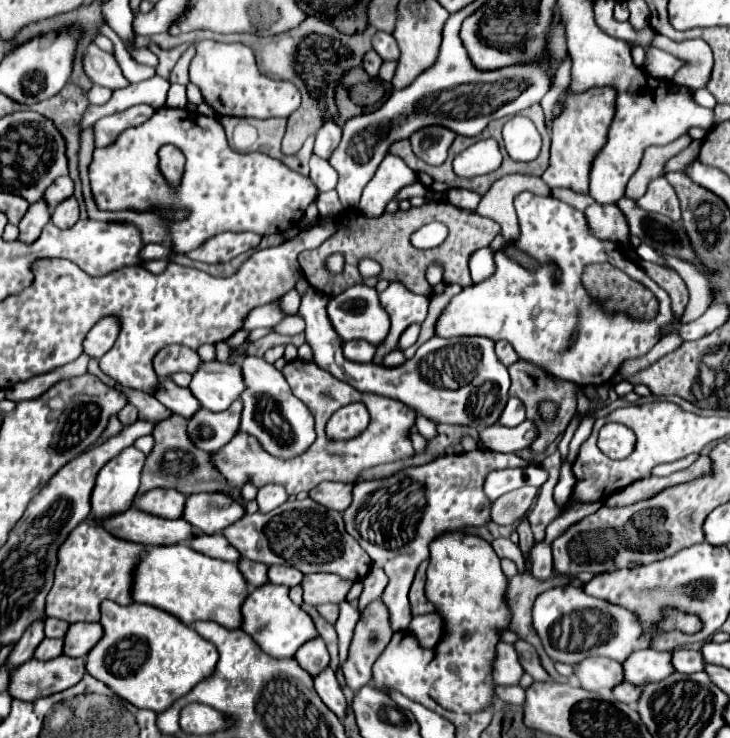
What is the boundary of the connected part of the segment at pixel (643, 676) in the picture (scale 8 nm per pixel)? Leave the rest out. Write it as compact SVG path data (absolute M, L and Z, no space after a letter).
M653 648L631 654L631 658L627 658L623 666L625 666L625 680L635 686L661 682L663 678L675 672L675 666L671 662L671 652L659 652Z

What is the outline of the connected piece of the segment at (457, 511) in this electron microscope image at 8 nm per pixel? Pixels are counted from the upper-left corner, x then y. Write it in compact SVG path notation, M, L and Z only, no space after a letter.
M471 450L441 456L431 464L409 468L385 480L357 482L353 486L353 502L343 512L345 526L369 554L373 564L381 566L389 576L389 584L381 598L389 608L393 630L407 630L413 618L407 592L419 564L429 558L429 544L445 532L485 526L491 522L491 500L483 492L483 482L489 472L511 466L525 468L529 462L517 454Z

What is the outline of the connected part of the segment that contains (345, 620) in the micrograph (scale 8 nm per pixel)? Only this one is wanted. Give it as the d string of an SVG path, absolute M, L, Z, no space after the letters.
M341 602L339 608L341 608L339 620L335 622L335 628L337 628L337 634L339 634L339 668L337 668L335 674L339 684L344 687L345 679L343 672L341 672L341 666L347 660L347 650L349 650L349 642L351 642L351 634L353 634L355 622L359 620L359 610L351 608L349 602Z

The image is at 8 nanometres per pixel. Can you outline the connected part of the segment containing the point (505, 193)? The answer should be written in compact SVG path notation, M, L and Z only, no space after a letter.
M507 174L499 178L497 182L493 182L493 186L481 198L481 204L477 206L477 214L501 224L501 233L489 245L492 250L497 251L502 248L506 244L505 238L517 236L519 224L517 224L513 201L519 192L525 192L525 190L539 192L539 194L551 194L551 188L539 176Z

